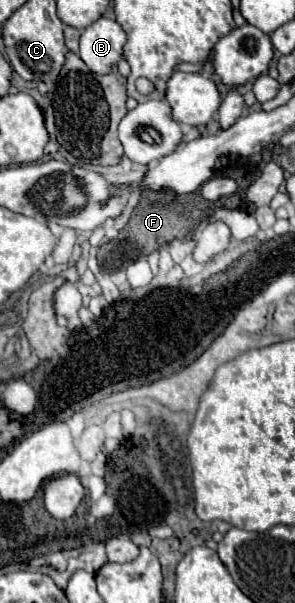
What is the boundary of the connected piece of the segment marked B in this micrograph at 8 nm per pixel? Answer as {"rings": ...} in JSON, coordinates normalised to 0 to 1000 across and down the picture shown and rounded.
{"rings":[[[336,30],[295,43],[268,66],[268,96],[322,123],[369,123],[417,96],[417,73],[431,60],[417,46],[369,30]]]}

